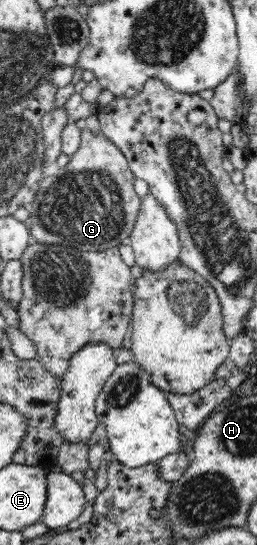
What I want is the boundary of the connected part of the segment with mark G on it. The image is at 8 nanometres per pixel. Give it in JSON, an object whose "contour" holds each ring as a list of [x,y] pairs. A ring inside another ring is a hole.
{"contour":[[[85,128],[80,132],[80,148],[70,158],[71,161],[59,167],[53,176],[40,180],[39,194],[29,204],[31,216],[28,223],[35,243],[63,245],[83,252],[101,252],[126,244],[138,218],[141,198],[135,193],[135,176],[131,173],[125,155],[100,129],[94,135]]]}

